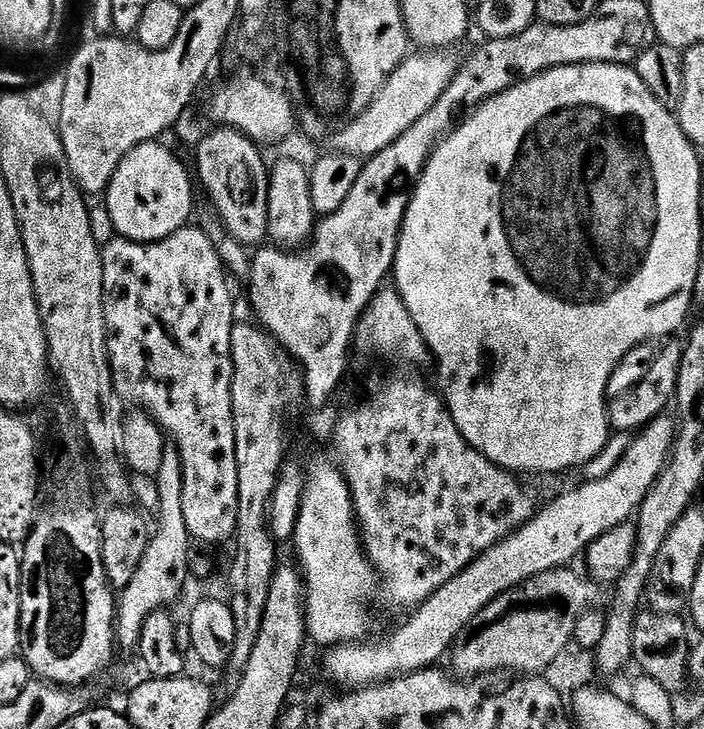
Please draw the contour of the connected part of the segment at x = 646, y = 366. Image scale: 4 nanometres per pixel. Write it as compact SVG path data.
M641 346L635 348L625 356L624 361L616 367L615 374L608 383L608 418L613 429L621 428L628 432L631 428L643 429L661 415L660 411L676 396L677 387L677 361L671 360L664 352L651 352L651 347Z

